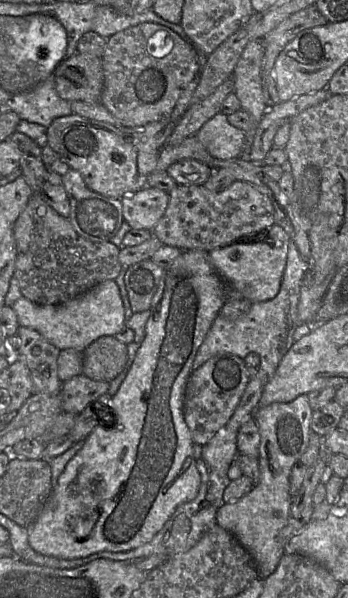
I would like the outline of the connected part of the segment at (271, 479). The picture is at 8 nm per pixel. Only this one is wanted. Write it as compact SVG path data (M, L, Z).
M303 394L288 403L258 407L254 420L261 436L258 464L259 482L234 503L224 503L216 514L217 525L230 532L255 561L259 578L267 578L285 554L280 532L288 523L292 496L289 477L294 464L305 453L311 432L312 409Z

